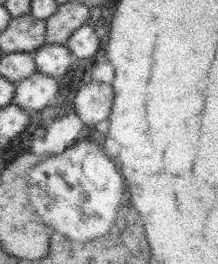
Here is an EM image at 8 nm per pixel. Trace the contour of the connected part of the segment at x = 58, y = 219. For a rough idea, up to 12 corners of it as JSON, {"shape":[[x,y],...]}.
{"shape":[[102,141],[74,142],[28,175],[41,221],[91,241],[125,185]]}

